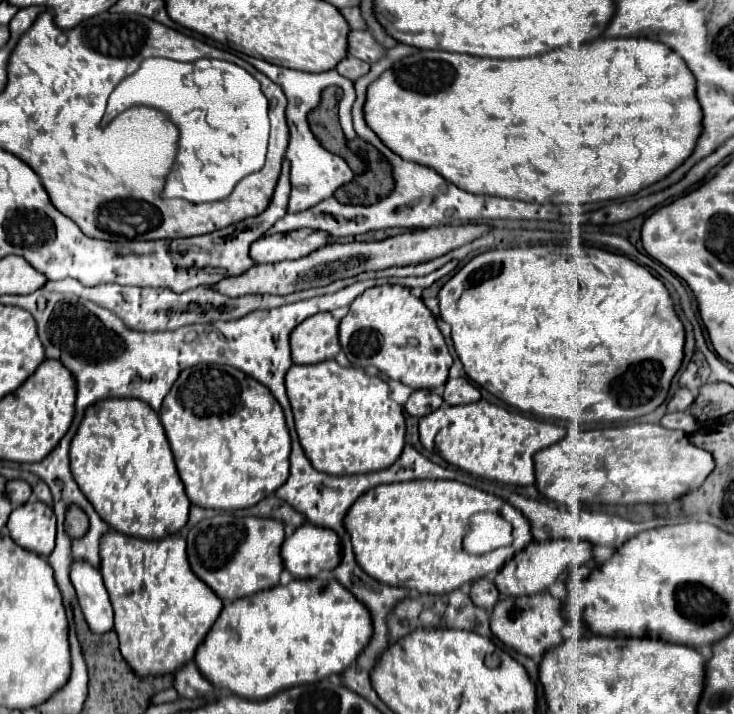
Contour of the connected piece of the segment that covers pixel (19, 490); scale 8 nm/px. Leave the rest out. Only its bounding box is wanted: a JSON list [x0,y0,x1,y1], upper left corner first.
[7,479,31,507]

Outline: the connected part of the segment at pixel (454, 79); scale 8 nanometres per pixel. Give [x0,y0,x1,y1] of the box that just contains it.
[363,37,703,205]

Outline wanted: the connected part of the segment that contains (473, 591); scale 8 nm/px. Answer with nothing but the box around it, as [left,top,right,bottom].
[469,575,499,611]

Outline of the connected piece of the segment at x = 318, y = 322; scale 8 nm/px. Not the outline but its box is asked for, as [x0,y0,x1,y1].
[291,313,339,365]

